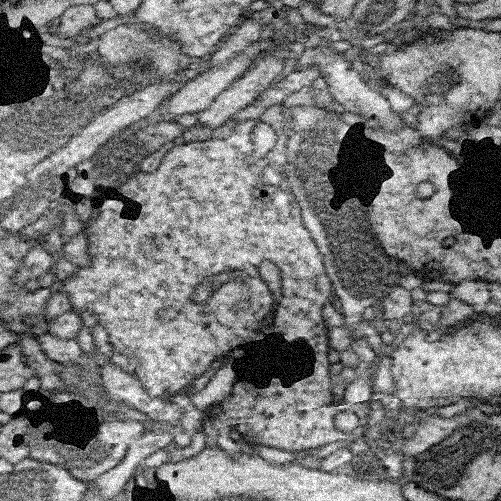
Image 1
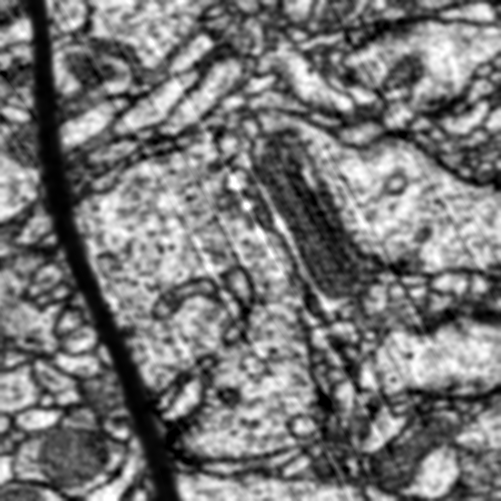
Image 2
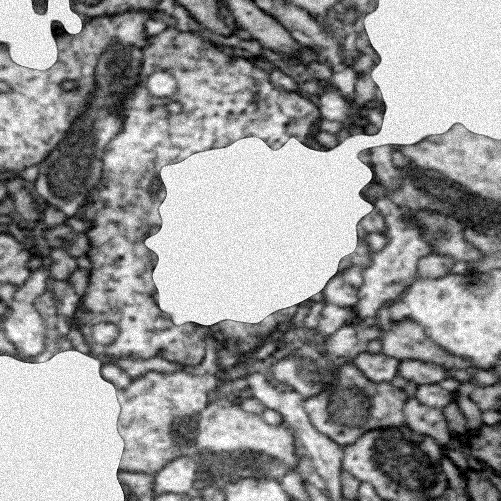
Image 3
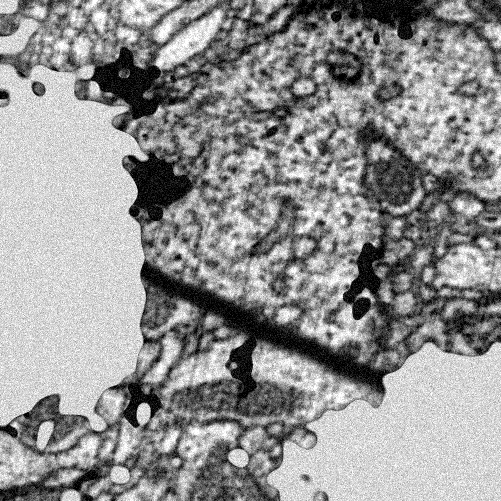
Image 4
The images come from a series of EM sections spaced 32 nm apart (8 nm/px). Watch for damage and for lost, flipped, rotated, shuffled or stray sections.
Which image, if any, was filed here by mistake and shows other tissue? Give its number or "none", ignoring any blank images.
none

